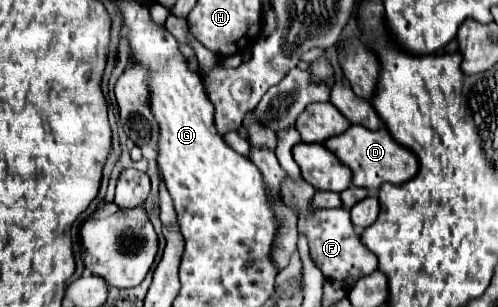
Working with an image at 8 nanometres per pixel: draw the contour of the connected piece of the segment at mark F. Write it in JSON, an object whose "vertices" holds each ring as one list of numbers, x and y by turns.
{"vertices":[[285,176,281,184,281,196,287,198,287,206,297,210,297,228,307,236,311,260,323,272,323,276,329,280,349,280,353,284,359,278,371,274,377,268,377,258,367,248,363,248,359,234,349,220,349,210,311,210,311,200,299,200,299,192,315,192,315,188,311,188,311,184,305,180,291,180,291,176]]}

